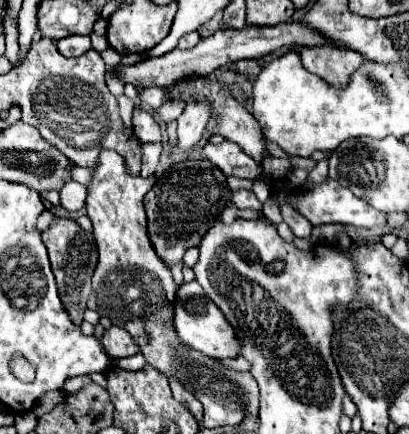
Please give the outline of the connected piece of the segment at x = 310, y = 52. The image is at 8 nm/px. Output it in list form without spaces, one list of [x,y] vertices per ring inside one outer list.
[[[299,47],[297,49],[307,71],[319,75],[327,83],[335,87],[345,87],[349,75],[359,69],[363,63],[363,55],[353,49],[339,47]]]

